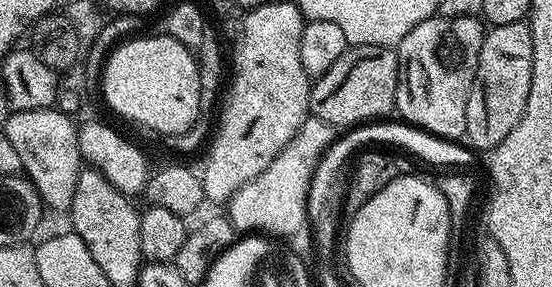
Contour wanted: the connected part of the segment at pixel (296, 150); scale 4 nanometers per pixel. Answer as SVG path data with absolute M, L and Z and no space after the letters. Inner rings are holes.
M312 114L307 116L300 130L296 130L296 134L288 142L288 146L284 146L284 150L280 150L280 154L272 158L269 166L255 180L240 186L240 190L236 190L236 194L230 197L228 219L235 233L255 232L287 238L301 233L306 228L306 220L308 224L306 203L311 190L310 183L323 154L334 145L335 139L335 125Z

